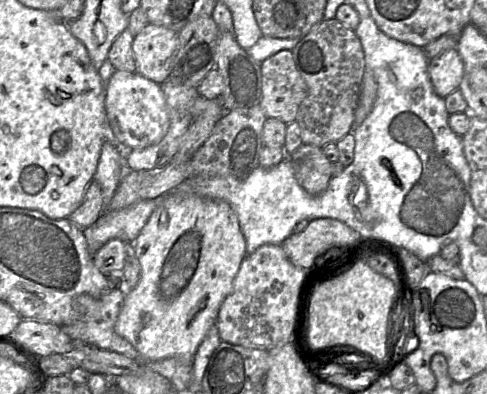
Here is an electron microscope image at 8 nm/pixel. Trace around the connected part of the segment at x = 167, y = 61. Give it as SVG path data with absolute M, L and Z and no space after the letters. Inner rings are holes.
M149 23L135 35L132 50L136 72L155 83L165 82L177 63L178 33Z

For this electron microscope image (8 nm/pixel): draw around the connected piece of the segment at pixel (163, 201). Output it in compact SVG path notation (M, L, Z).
M168 192L159 197L159 204L134 241L134 247L136 257L140 264L140 278L136 287L125 296L124 304L115 324L115 331L137 349L143 357L143 361L178 358L180 360L191 360L192 363L199 345L207 335L209 329L216 324L220 307L226 297L231 293L234 279L243 260L247 256L246 240L241 231L236 213L227 202L222 200Z

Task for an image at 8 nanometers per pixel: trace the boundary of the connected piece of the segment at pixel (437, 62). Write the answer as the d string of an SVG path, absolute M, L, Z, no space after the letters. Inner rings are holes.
M452 48L430 59L428 70L436 94L445 98L459 89L464 75L464 62L457 48Z

